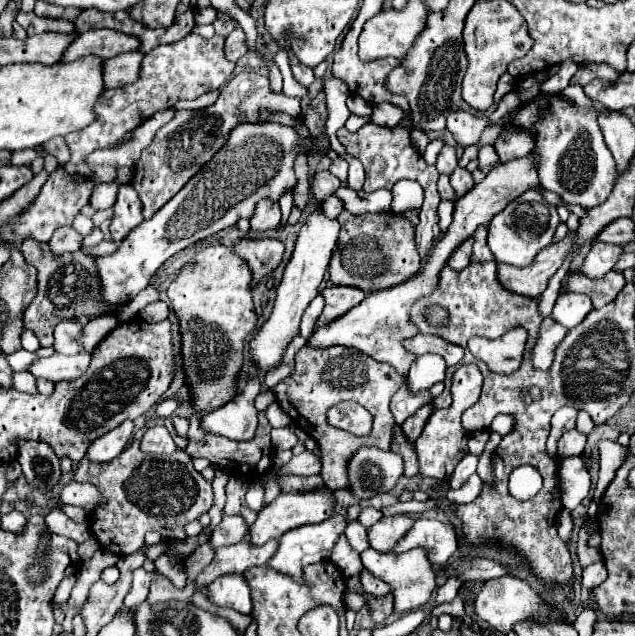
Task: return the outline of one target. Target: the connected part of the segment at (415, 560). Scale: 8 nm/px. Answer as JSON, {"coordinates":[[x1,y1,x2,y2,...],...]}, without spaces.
{"coordinates":[[367,548,361,554,361,562,363,566,367,566,367,570,373,576,381,578,391,586,391,592,395,596,395,610,401,614,427,604,433,590,437,588,437,566,431,564,431,560,427,560,427,552,423,552,421,548,403,554,383,554,383,552,375,552,373,548]]}

